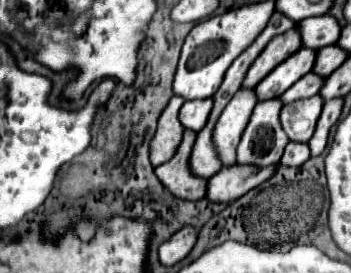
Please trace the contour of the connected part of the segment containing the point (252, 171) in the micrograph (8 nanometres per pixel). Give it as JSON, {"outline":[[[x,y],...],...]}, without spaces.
{"outline":[[[228,166],[222,168],[218,174],[214,174],[208,180],[208,194],[206,198],[210,202],[224,202],[230,204],[244,196],[248,190],[256,188],[264,180],[268,180],[274,174],[276,166],[268,168],[254,168],[254,166]]]}

